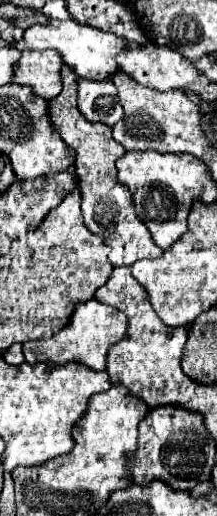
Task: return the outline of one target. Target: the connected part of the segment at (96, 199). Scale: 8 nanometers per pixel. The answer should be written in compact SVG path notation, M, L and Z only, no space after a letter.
M62 68L64 88L58 98L50 100L50 120L58 128L62 140L76 150L76 176L80 180L82 192L82 216L84 224L92 234L100 234L104 242L110 246L110 262L114 266L132 266L137 259L155 259L163 251L154 244L148 228L138 220L132 204L130 190L118 182L116 160L126 154L126 148L112 138L112 128L106 124L88 122L76 102L76 84L78 76L72 68Z

